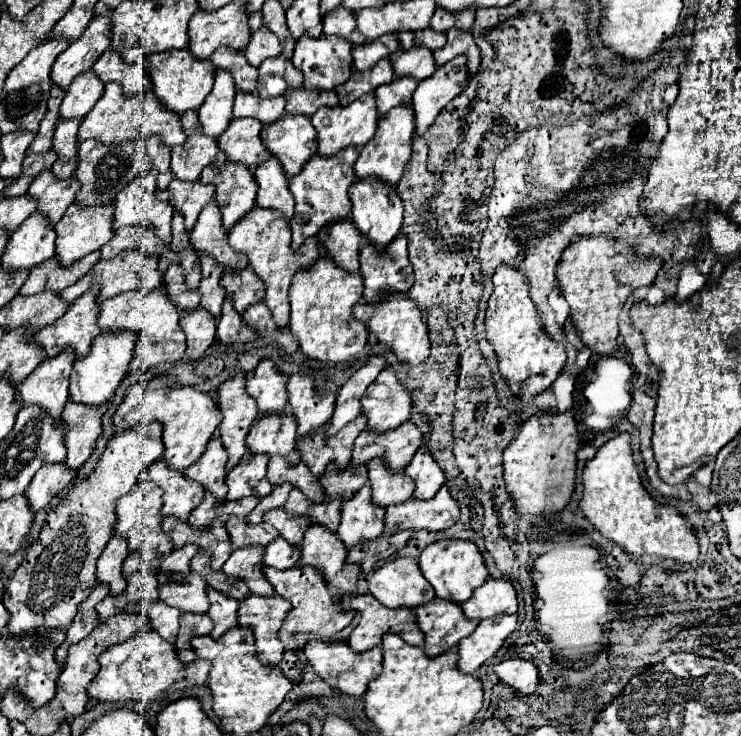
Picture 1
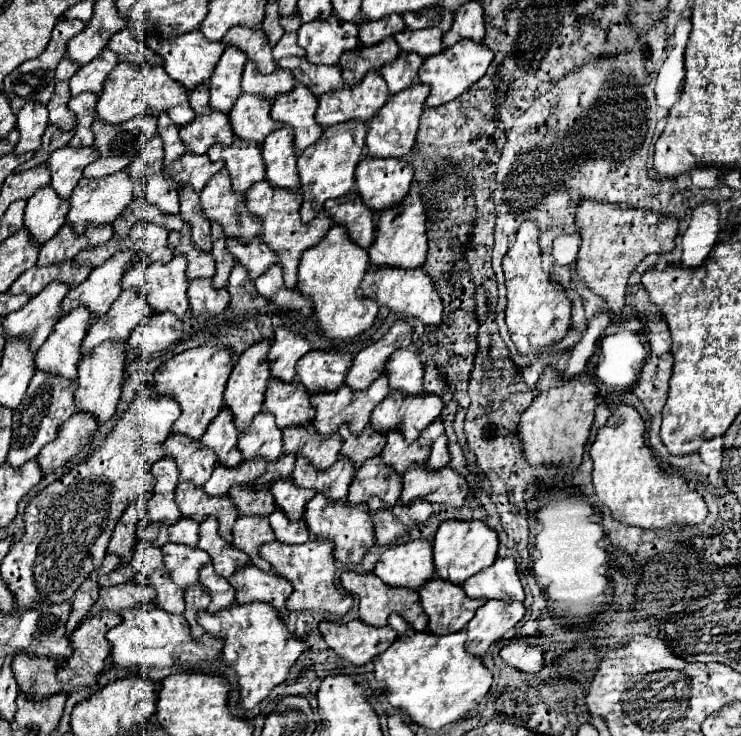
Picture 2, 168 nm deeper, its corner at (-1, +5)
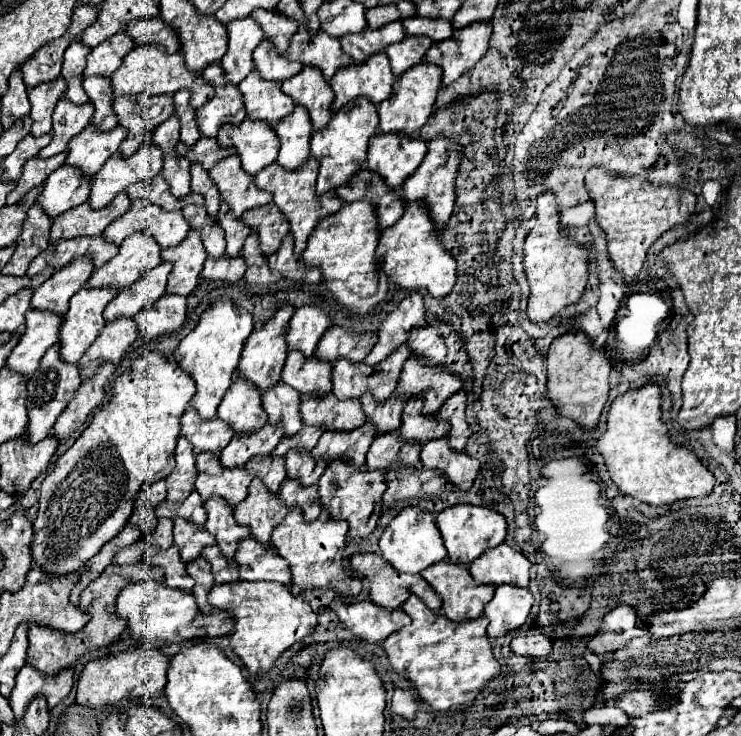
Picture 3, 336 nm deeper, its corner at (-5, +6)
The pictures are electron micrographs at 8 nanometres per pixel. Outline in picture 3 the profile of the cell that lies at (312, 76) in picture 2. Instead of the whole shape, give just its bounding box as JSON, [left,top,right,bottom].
[286,27,352,81]

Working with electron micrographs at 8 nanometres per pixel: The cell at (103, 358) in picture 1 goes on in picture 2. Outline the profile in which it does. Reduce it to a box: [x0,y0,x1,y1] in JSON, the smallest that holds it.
[82,290,148,354]

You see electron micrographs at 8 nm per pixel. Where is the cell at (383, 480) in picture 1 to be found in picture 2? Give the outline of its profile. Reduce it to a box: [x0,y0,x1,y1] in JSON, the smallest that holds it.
[380,428,430,474]

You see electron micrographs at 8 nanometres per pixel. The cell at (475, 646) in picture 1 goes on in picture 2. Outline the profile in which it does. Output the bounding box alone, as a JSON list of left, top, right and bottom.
[466,600,524,656]

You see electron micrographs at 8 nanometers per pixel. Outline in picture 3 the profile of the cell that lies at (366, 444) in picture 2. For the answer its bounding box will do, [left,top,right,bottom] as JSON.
[360,395,406,435]

